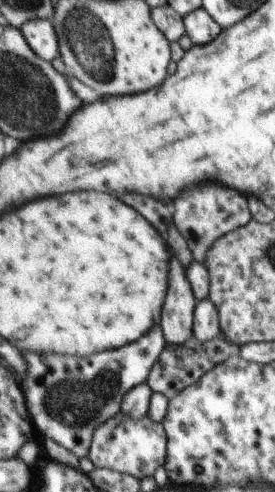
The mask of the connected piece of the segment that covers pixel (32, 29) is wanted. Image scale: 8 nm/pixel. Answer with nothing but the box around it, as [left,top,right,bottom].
[20,19,61,62]

